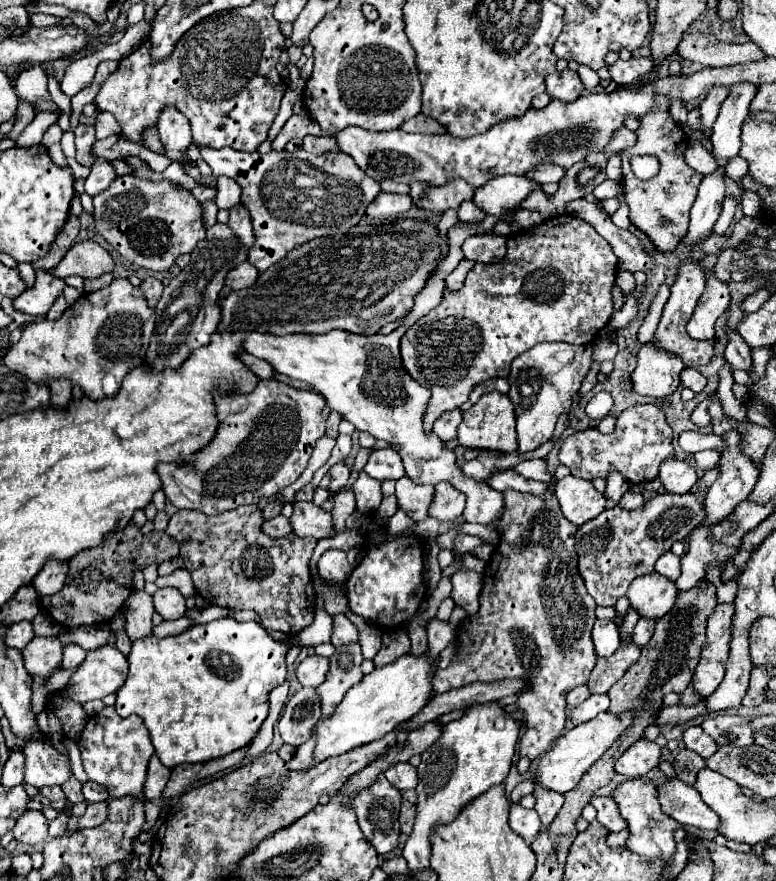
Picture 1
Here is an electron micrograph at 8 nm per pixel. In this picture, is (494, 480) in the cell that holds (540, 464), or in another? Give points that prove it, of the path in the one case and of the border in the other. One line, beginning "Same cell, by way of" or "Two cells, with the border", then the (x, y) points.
Two cells, with the border (513, 469), (514, 471), (516, 471), (516, 473), (519, 473), (520, 475), (526, 478), (541, 481), (551, 485)

